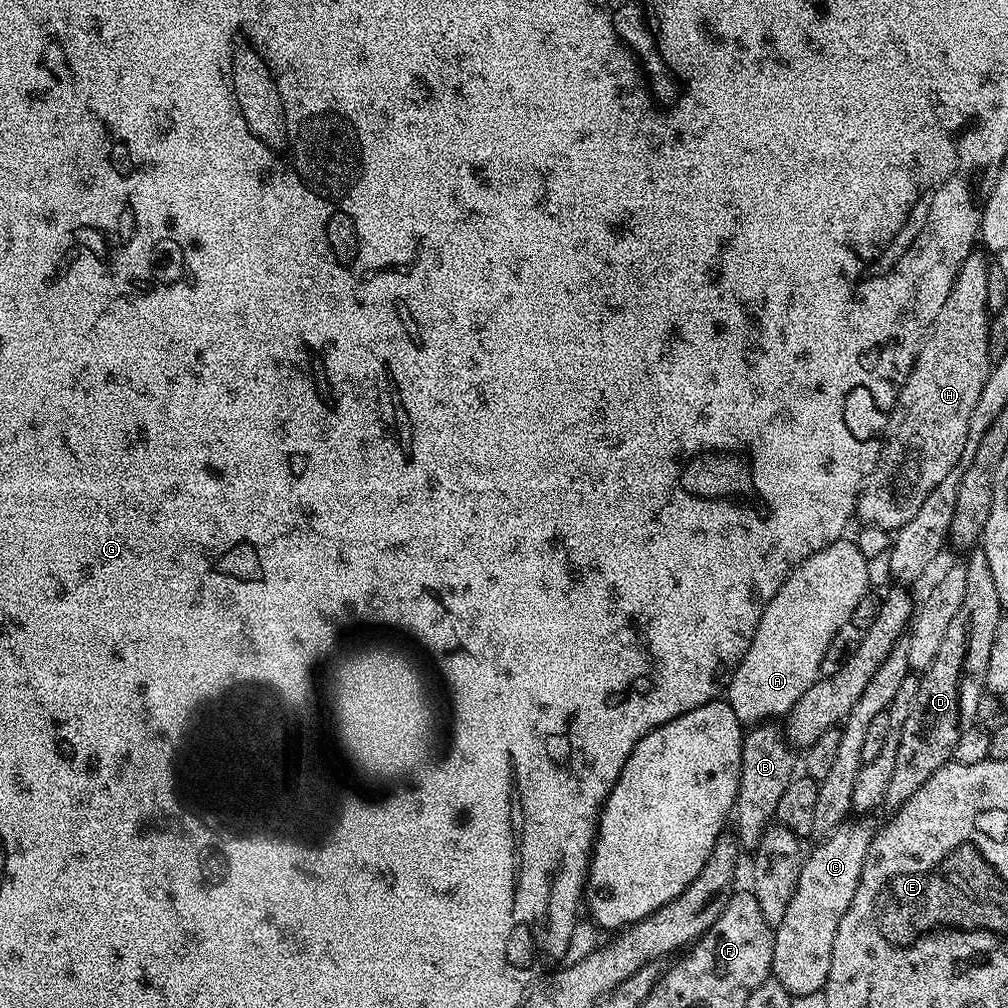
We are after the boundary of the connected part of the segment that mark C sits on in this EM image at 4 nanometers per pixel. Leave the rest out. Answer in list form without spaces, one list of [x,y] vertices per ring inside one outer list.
[[[849,818],[833,830],[829,836],[819,841],[820,845],[812,853],[803,857],[798,874],[798,886],[794,890],[794,898],[790,898],[790,906],[786,906],[786,914],[782,922],[774,929],[772,937],[772,971],[771,975],[791,996],[823,992],[824,983],[830,974],[830,954],[834,954],[834,934],[838,934],[838,922],[846,910],[850,910],[850,902],[854,902],[854,894],[858,890],[858,882],[862,878],[862,866],[866,862],[866,854],[872,845],[874,827],[868,818]]]

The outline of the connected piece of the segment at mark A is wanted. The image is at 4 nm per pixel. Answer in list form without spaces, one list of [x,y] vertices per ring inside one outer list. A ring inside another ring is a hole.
[[[841,538],[829,548],[816,552],[809,560],[803,560],[782,582],[778,594],[770,598],[758,622],[758,630],[754,630],[754,638],[726,689],[728,705],[734,710],[741,726],[755,726],[787,717],[798,698],[802,698],[802,694],[806,694],[806,690],[821,679],[820,667],[826,646],[830,646],[834,634],[838,634],[842,626],[851,624],[858,602],[869,595],[868,568],[870,561],[864,557],[862,550],[858,550],[855,539]]]

